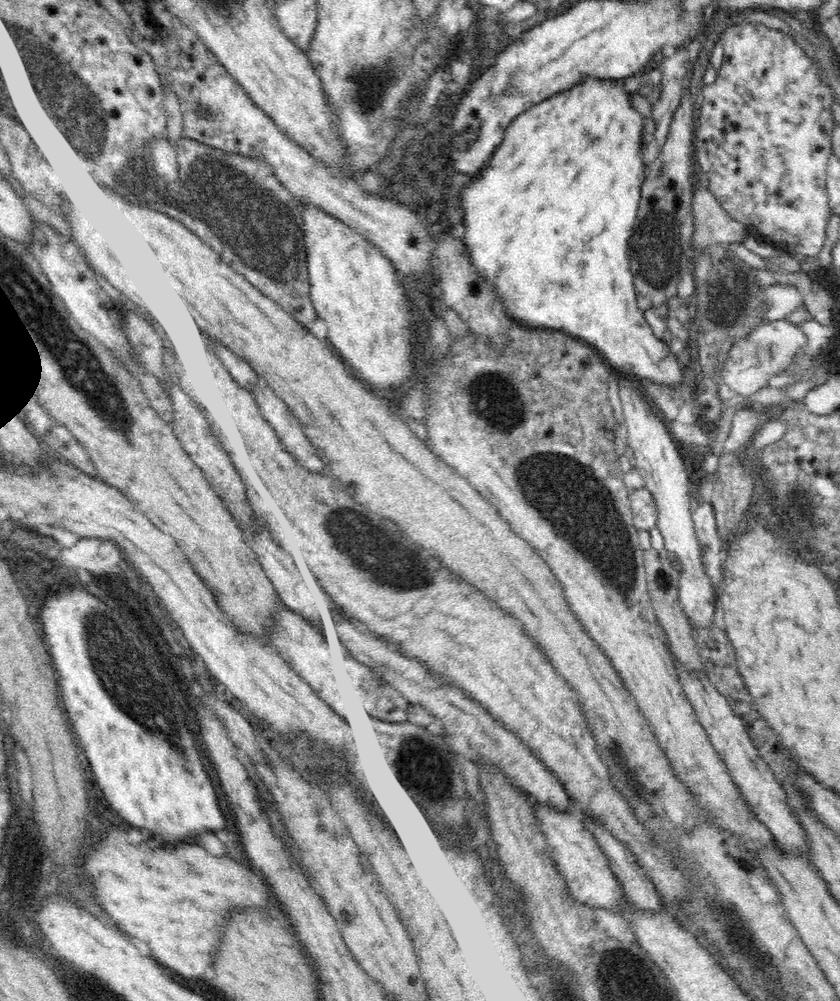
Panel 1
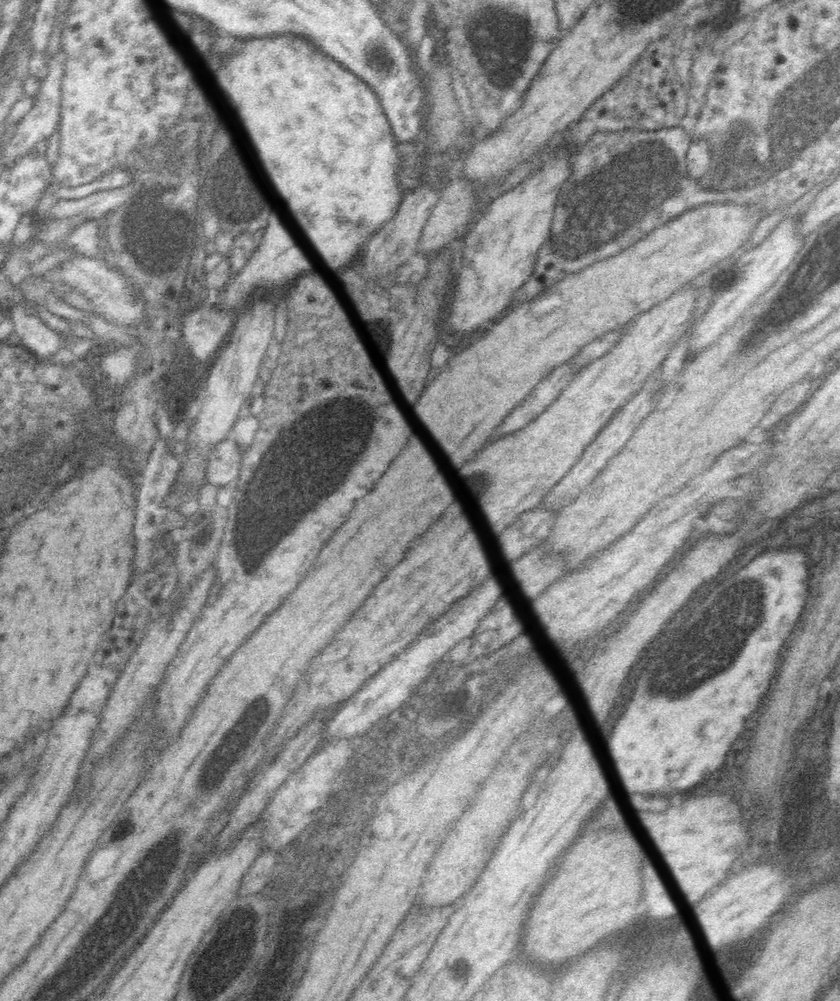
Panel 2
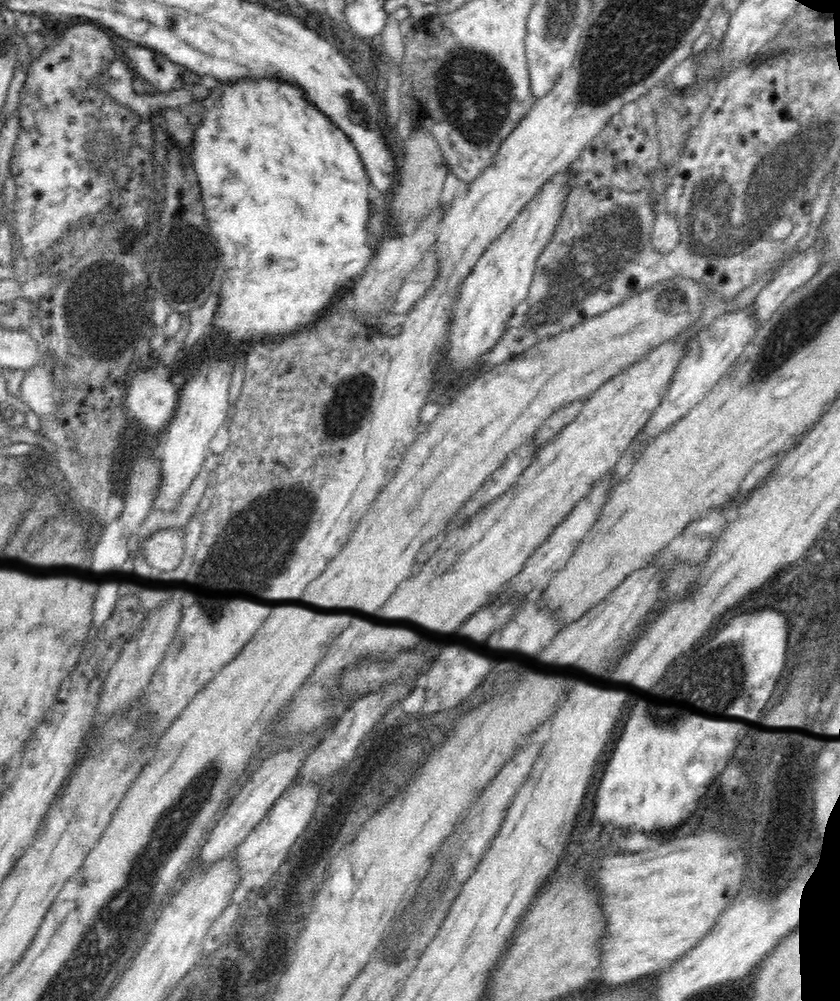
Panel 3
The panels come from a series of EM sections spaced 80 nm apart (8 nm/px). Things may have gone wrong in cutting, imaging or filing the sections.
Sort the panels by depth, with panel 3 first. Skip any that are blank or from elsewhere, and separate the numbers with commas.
3, 2, 1

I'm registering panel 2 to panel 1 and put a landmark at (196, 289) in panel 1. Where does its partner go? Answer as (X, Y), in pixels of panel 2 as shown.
(671, 266)

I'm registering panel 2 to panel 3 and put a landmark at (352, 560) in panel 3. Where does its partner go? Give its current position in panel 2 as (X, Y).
(406, 475)

